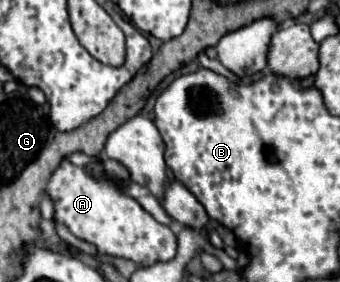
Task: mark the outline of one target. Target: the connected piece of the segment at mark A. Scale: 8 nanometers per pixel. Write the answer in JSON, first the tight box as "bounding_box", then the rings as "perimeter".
{"bounding_box":[48,159,176,265],"perimeter":[[[66,159],[50,177],[48,195],[56,201],[56,221],[64,223],[78,239],[96,245],[102,255],[132,259],[140,265],[170,261],[176,255],[176,237],[170,227],[158,223],[134,199],[126,197],[116,181],[94,179],[84,167],[76,167]]]}

